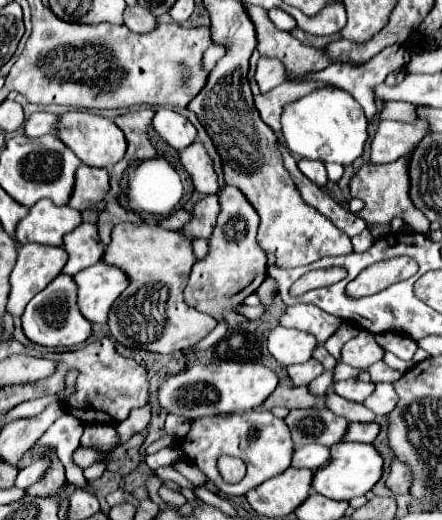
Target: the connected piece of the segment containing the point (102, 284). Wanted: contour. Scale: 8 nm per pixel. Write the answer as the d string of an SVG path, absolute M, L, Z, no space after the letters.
M97 262L75 274L75 282L79 286L79 308L85 318L93 324L105 324L109 320L111 306L129 286L129 276L117 266Z

